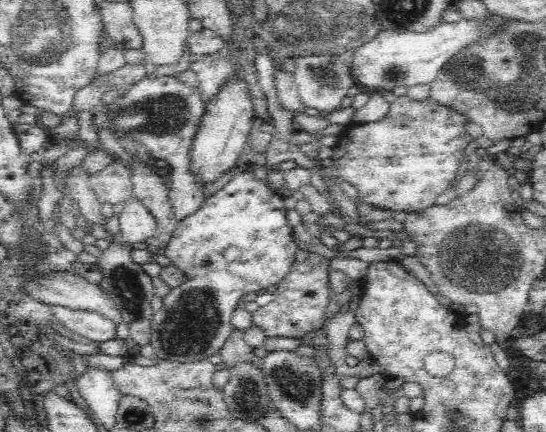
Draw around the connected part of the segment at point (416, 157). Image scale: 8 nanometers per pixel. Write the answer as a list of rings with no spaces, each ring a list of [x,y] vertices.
[[[404,95],[389,102],[386,116],[376,122],[352,123],[338,135],[338,142],[332,147],[331,168],[340,180],[358,189],[360,197],[368,204],[394,210],[394,212],[422,212],[436,204],[436,198],[444,194],[458,176],[462,160],[466,158],[466,148],[473,140],[467,124],[471,121],[460,111],[450,108],[429,96],[424,100],[414,100]]]

